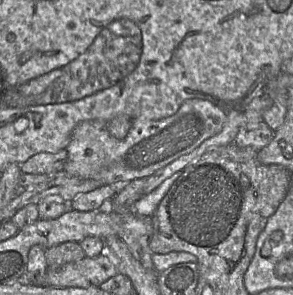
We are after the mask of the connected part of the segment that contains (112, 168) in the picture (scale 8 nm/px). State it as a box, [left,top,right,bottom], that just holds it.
[61,99,226,186]

